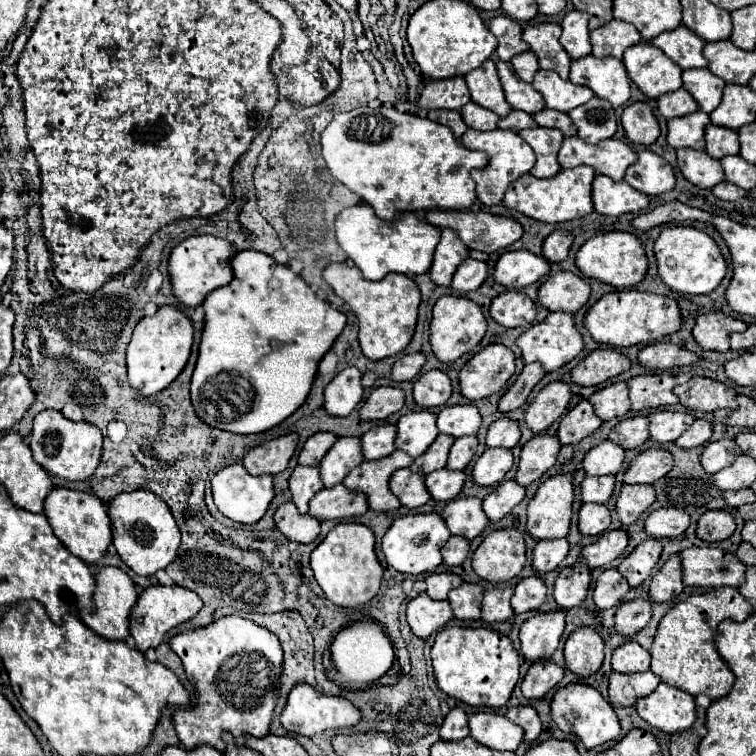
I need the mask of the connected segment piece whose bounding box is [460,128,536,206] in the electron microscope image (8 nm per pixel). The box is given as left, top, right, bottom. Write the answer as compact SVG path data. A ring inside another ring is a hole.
M468 128L464 134L462 134L462 144L468 148L468 150L482 150L488 154L488 164L484 168L478 168L478 170L472 170L472 180L476 182L476 196L482 204L486 206L492 206L492 204L498 204L502 202L510 182L518 180L522 174L530 172L530 168L534 166L536 158L534 158L534 152L532 148L516 134L516 132L510 132L510 130L492 130L492 132L480 132L480 130L472 130Z

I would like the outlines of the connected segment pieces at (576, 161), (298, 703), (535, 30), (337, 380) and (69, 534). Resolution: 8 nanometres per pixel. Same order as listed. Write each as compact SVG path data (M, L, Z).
M572 136L562 142L562 148L558 152L558 162L562 168L576 168L580 164L592 166L596 174L604 174L612 180L622 180L624 172L630 164L636 162L636 152L616 140L602 140L598 144L586 144L580 138Z
M296 686L286 702L286 708L282 710L280 722L286 732L290 734L302 734L302 736L316 736L326 730L342 730L348 726L356 726L360 722L360 712L352 706L350 700L338 698L338 696L318 696L312 686Z
M542 22L542 24L532 24L528 28L524 28L522 38L524 42L528 42L530 50L538 56L540 68L544 70L552 70L562 78L568 78L568 70L570 70L570 56L568 52L560 46L558 38L560 38L560 26L552 24L552 22Z
M354 366L336 374L324 390L324 410L332 416L348 416L364 394L360 378L362 374Z
M56 488L46 498L44 516L48 518L58 540L86 564L94 564L106 556L108 546L112 544L112 524L108 516L108 504L104 504L98 496L90 492Z

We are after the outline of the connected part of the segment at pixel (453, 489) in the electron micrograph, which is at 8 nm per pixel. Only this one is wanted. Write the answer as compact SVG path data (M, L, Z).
M436 470L426 476L426 488L434 500L454 500L464 486L464 472L460 470Z

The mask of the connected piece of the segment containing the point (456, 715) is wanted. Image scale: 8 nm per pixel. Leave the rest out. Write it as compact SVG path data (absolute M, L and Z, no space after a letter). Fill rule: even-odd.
M452 708L448 716L444 718L444 724L440 728L440 740L444 742L458 742L470 734L468 730L468 718L462 708Z

